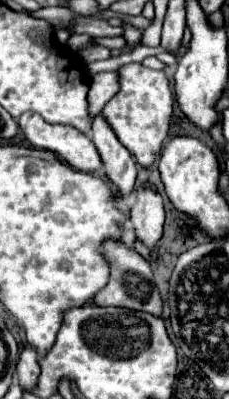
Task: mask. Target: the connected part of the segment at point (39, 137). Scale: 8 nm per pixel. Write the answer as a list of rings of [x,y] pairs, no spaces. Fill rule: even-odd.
[[[24,113],[18,119],[18,125],[32,147],[54,151],[74,169],[94,171],[100,167],[100,157],[94,143],[78,129],[46,123],[36,113]]]

